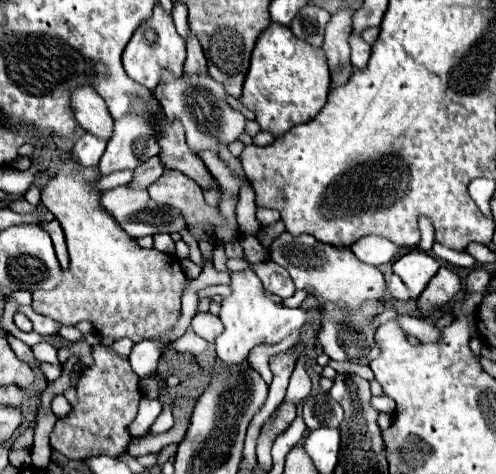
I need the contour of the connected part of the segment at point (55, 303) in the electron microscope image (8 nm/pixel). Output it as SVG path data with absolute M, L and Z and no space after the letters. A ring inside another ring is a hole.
M71 150L65 152L65 158L61 160L61 170L57 176L53 176L47 186L41 192L41 204L55 214L59 220L69 248L69 268L63 270L63 278L59 286L53 290L39 290L33 292L33 310L57 320L63 326L75 326L81 320L93 322L95 330L103 336L111 336L113 340L119 338L131 338L133 342L141 342L145 338L157 338L161 334L167 334L179 314L181 314L181 294L189 286L191 278L185 276L181 270L181 264L163 252L157 250L141 250L137 240L129 236L117 220L101 206L101 190L97 188L97 182L101 180L101 172L97 166L81 166Z

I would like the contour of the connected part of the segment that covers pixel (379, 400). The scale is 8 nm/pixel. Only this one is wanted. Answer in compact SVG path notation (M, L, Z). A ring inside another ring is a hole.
M386 395L373 396L371 404L375 409L379 410L379 412L393 414L396 410L395 401Z

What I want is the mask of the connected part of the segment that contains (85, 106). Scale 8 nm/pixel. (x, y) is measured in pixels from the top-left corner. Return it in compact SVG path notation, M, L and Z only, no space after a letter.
M83 84L73 90L71 108L83 130L105 140L111 136L113 118L105 106L105 100L95 92L91 84Z

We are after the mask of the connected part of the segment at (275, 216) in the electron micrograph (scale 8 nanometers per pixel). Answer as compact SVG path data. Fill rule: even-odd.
M257 206L257 218L259 218L259 222L263 226L271 226L271 224L275 224L279 220L279 212L277 210L271 210L271 208Z

